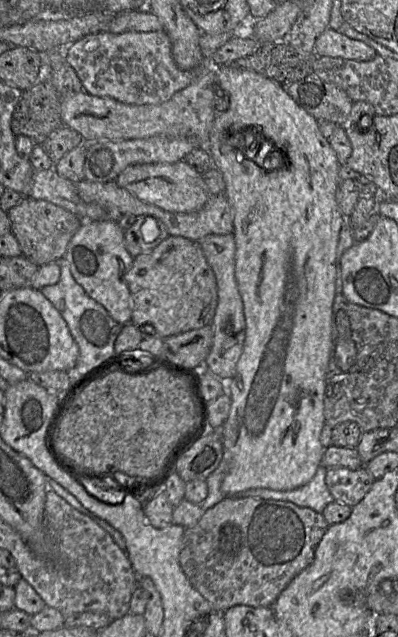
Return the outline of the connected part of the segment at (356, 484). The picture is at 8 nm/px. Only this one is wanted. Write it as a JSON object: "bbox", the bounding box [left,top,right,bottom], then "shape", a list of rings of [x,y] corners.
{"bbox":[326,467,375,508],"shape":[[[365,467],[333,468],[326,473],[326,485],[334,500],[352,508],[365,497],[375,480]]]}

